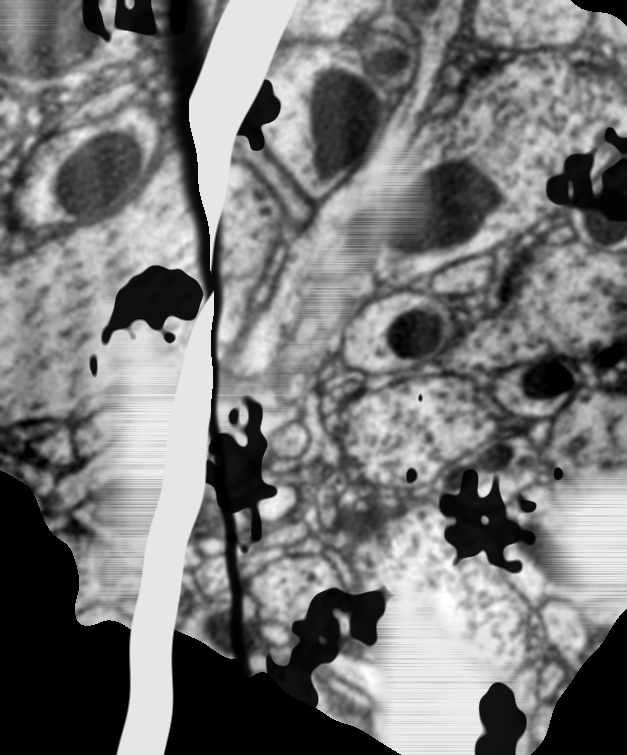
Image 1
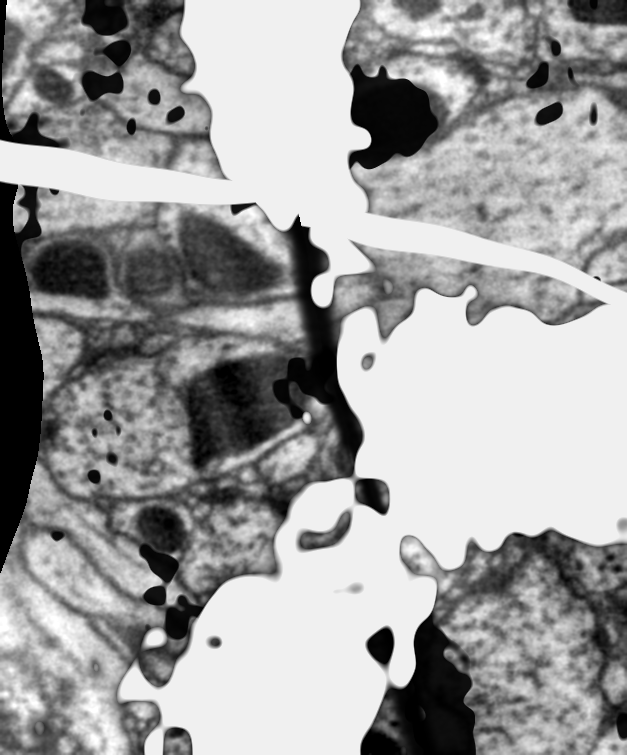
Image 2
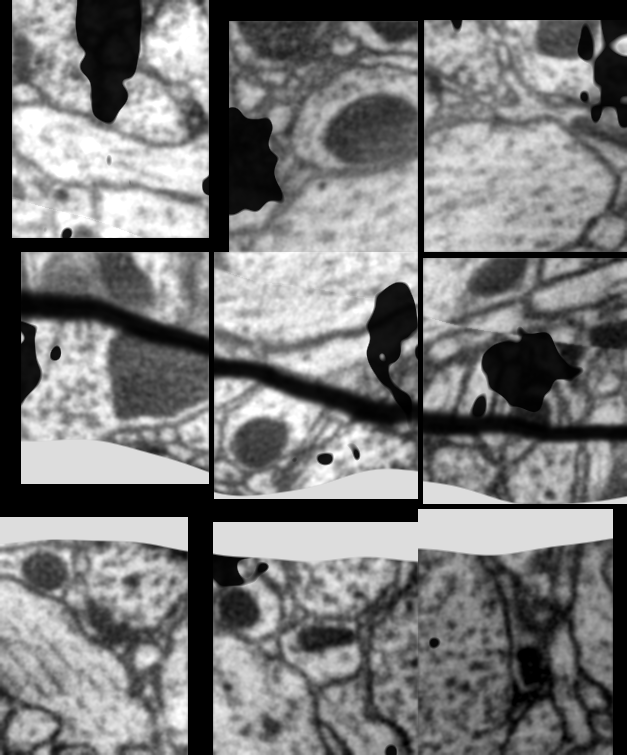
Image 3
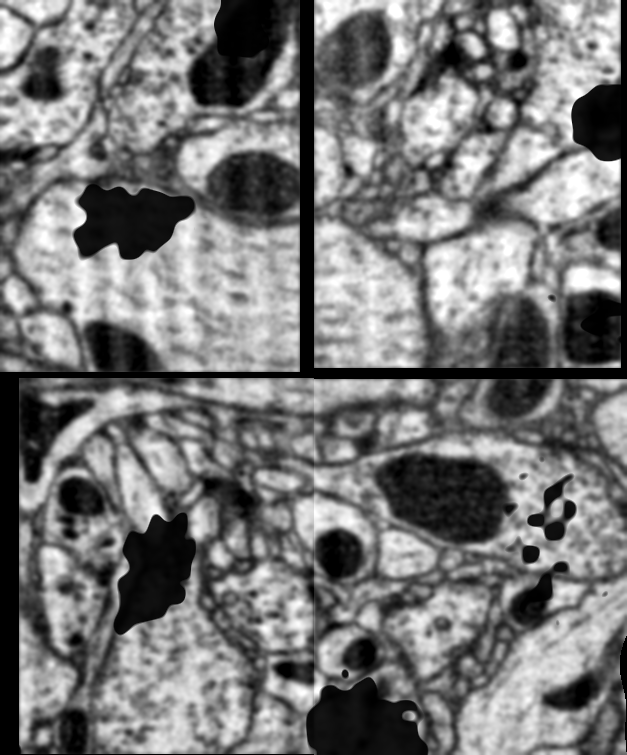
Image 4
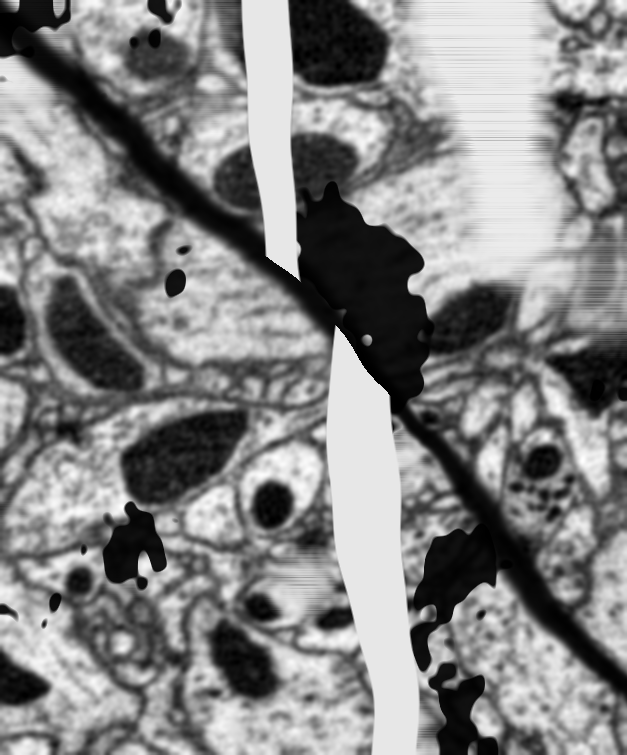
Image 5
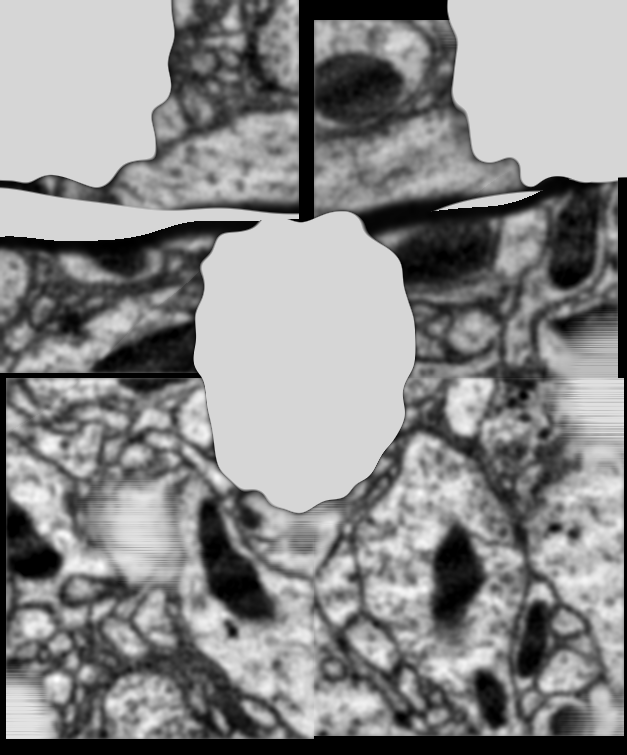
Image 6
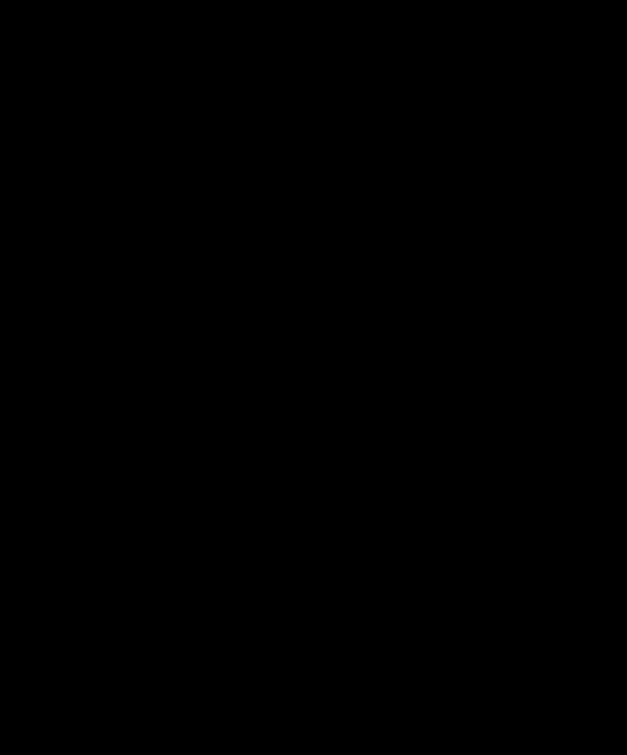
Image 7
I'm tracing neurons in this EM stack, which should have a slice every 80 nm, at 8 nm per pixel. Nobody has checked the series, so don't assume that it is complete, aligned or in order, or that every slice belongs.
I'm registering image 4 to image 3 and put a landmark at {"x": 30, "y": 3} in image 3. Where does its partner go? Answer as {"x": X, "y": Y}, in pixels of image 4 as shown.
{"x": 591, "y": 51}

